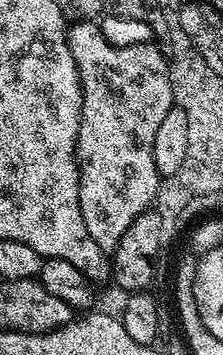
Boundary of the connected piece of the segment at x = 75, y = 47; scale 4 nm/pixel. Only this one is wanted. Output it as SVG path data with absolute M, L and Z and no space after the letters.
M77 21L68 28L69 48L71 57L75 57L77 72L81 78L81 120L79 121L79 133L77 134L77 168L79 169L79 209L83 209L83 225L87 225L87 233L95 240L95 245L106 253L111 253L119 245L123 233L127 233L127 228L135 217L139 217L144 211L150 210L154 206L157 193L161 188L163 176L155 169L155 133L159 129L159 124L163 122L163 117L173 106L173 93L171 87L171 77L169 76L169 63L166 59L166 52L160 46L152 47L149 43L137 43L134 47L120 47L117 43L112 43L93 21Z

